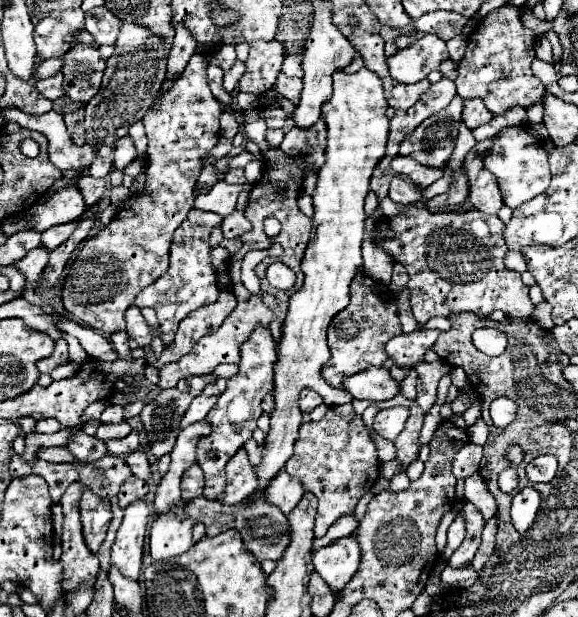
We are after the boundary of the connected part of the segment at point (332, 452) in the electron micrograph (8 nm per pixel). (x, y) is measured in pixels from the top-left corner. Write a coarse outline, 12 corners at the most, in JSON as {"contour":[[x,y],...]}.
{"contour":[[352,404],[300,426],[284,470],[318,498],[322,538],[378,480]]}

